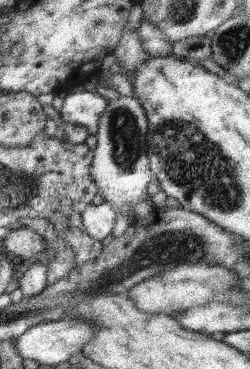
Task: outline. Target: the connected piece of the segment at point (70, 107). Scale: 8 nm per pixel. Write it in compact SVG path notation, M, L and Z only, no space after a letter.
M82 87L72 89L64 99L61 118L78 126L86 126L89 134L96 134L109 101L98 93Z

